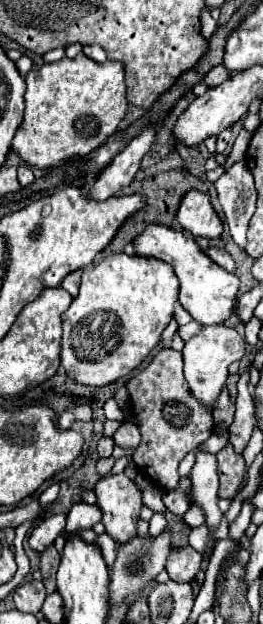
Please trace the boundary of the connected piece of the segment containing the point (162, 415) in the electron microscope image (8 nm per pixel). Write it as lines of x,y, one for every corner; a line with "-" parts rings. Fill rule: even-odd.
161,347
153,361
125,385
131,395
131,415
139,423
141,443
133,453
133,463
143,471
155,485
163,489
175,489
179,481
179,461
205,443
213,431
213,417
205,413
201,405
189,393
183,377
183,353
171,347

